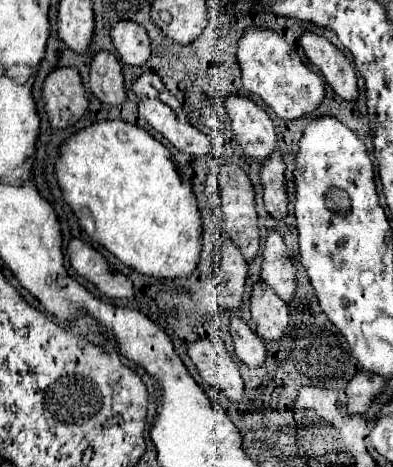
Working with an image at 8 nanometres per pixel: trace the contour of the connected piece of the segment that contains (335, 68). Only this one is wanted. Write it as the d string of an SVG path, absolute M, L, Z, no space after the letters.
M304 32L300 38L300 46L308 60L320 68L330 88L348 102L358 100L358 86L356 86L356 72L346 56L324 36L314 32Z

